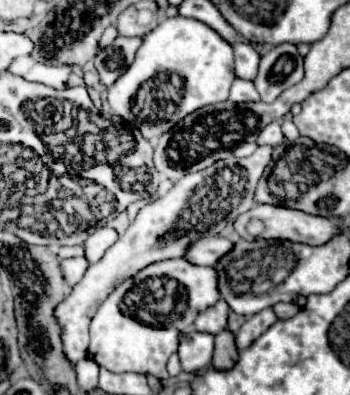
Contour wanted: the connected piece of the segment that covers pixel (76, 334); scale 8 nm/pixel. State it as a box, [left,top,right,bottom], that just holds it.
[57,147,271,365]

